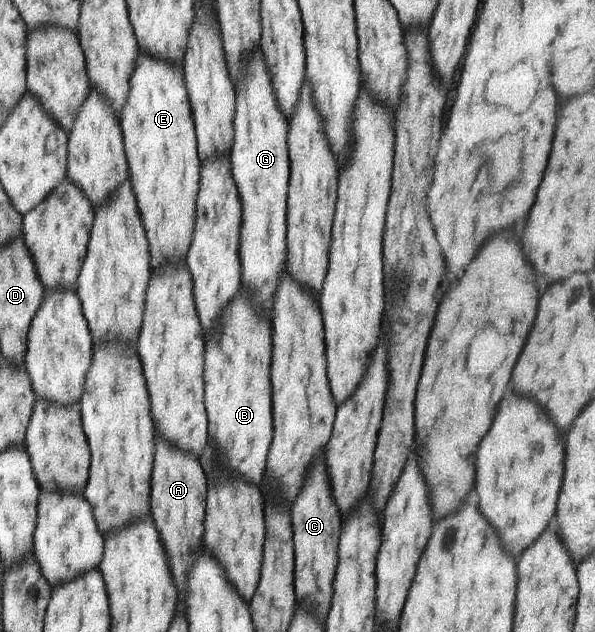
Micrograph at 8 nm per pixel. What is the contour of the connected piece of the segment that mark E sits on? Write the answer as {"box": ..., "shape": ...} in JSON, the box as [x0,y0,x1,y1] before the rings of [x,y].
{"box":[121,51,202,275],"shape":[[[141,51],[130,84],[121,125],[130,180],[150,241],[153,275],[168,264],[181,264],[188,258],[198,218],[202,161],[183,68]]]}

